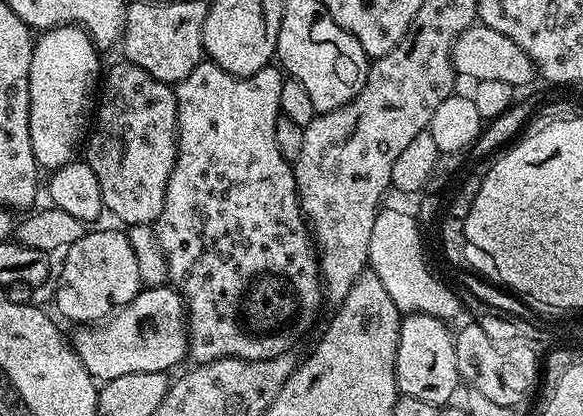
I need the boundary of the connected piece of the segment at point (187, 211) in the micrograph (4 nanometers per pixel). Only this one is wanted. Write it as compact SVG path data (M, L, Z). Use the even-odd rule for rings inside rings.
M203 61L196 65L196 69L192 69L192 73L188 73L188 77L184 77L174 87L174 96L176 97L176 105L178 106L178 156L172 165L172 173L168 177L168 189L164 197L164 209L160 209L160 217L152 225L154 228L154 236L160 245L160 249L164 253L164 257L168 261L168 273L170 274L169 282L175 291L182 296L182 302L186 305L186 322L188 324L188 355L195 364L211 363L217 359L245 359L253 361L256 359L274 359L278 355L285 355L291 350L293 343L298 343L310 331L310 326L314 323L314 318L318 315L318 310L324 304L324 288L322 285L322 273L318 266L318 249L312 238L312 232L306 222L306 216L302 214L302 206L298 200L298 186L294 180L294 168L291 160L285 159L280 153L280 149L276 149L276 121L280 117L280 89L284 75L277 66L271 65L260 69L251 75L233 75L224 69L220 69L220 65L209 61Z

